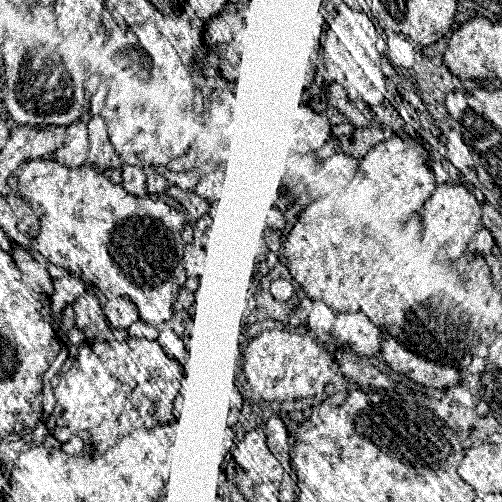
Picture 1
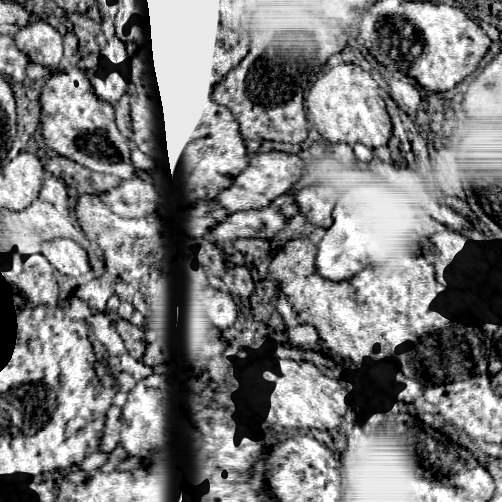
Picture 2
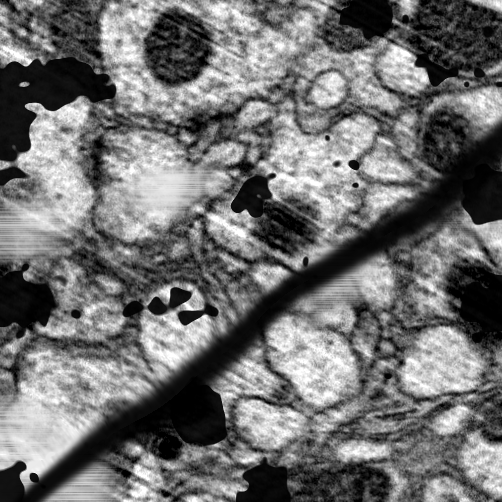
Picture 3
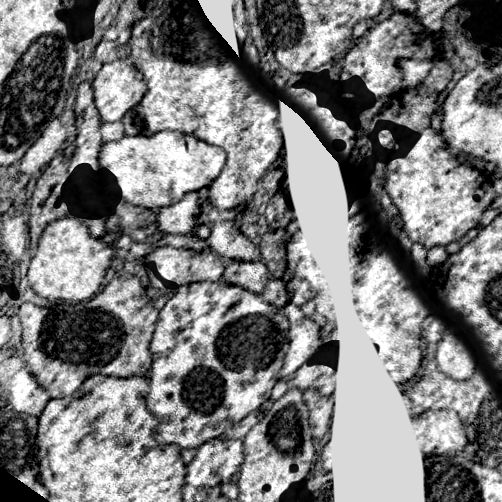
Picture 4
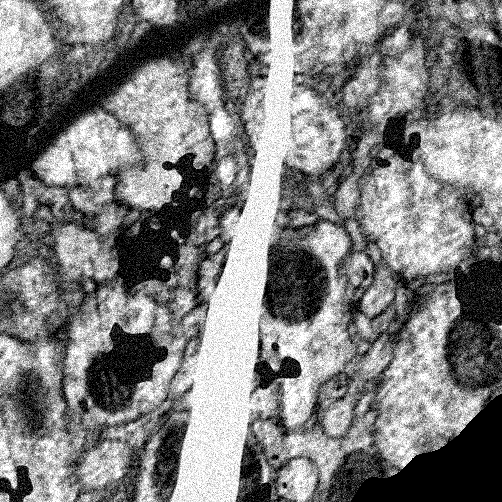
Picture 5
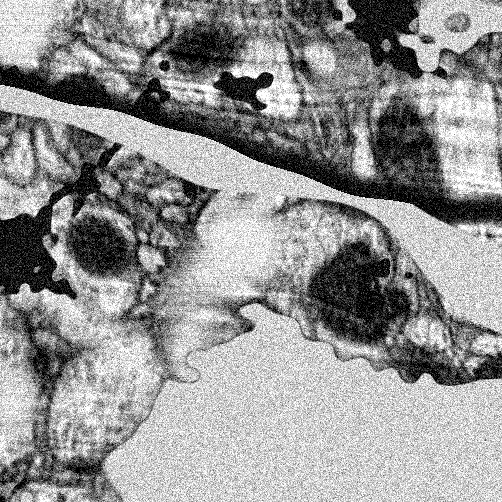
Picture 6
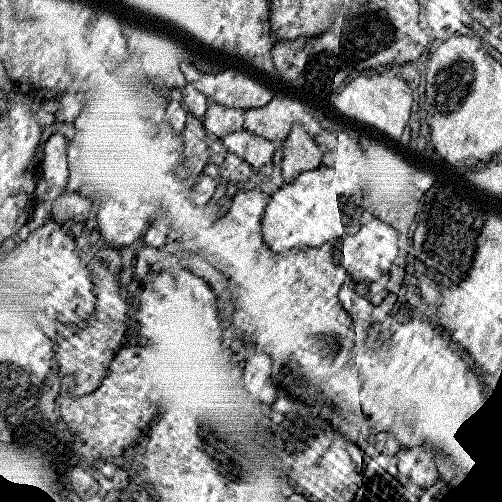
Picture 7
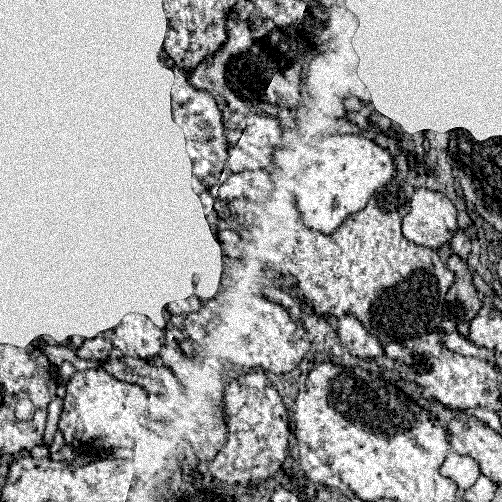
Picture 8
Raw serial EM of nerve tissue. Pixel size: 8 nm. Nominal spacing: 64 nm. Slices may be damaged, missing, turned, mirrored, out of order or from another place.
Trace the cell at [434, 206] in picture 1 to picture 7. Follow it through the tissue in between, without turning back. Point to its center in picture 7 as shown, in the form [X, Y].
[371, 253]

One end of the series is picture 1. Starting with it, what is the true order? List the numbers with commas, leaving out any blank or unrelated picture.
1, 5, 6, 3, 4, 2, 8, 7

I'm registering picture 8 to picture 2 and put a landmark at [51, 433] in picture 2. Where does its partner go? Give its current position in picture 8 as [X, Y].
[5, 417]

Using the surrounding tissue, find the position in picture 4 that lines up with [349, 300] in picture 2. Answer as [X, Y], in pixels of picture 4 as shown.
[228, 123]

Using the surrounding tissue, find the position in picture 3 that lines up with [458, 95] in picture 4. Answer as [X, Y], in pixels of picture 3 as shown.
[54, 223]

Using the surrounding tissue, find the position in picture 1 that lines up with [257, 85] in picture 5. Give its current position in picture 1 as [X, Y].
[324, 373]

